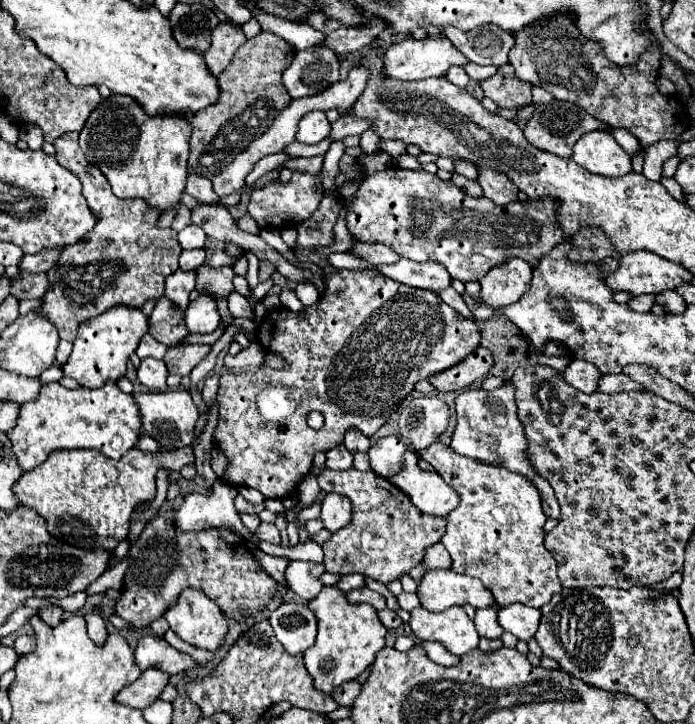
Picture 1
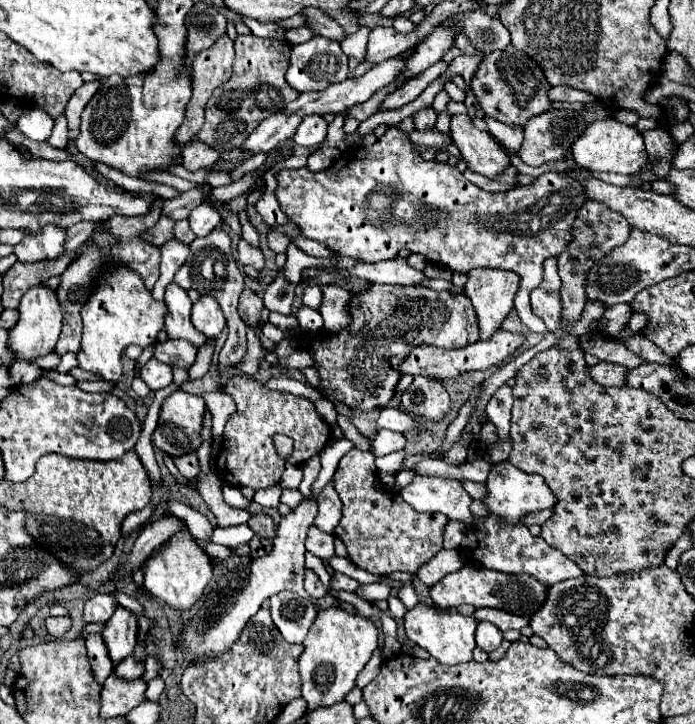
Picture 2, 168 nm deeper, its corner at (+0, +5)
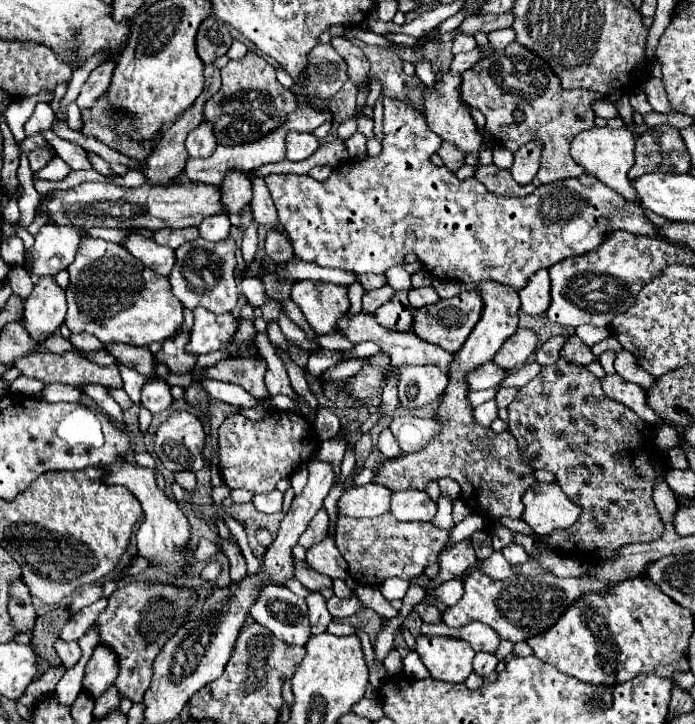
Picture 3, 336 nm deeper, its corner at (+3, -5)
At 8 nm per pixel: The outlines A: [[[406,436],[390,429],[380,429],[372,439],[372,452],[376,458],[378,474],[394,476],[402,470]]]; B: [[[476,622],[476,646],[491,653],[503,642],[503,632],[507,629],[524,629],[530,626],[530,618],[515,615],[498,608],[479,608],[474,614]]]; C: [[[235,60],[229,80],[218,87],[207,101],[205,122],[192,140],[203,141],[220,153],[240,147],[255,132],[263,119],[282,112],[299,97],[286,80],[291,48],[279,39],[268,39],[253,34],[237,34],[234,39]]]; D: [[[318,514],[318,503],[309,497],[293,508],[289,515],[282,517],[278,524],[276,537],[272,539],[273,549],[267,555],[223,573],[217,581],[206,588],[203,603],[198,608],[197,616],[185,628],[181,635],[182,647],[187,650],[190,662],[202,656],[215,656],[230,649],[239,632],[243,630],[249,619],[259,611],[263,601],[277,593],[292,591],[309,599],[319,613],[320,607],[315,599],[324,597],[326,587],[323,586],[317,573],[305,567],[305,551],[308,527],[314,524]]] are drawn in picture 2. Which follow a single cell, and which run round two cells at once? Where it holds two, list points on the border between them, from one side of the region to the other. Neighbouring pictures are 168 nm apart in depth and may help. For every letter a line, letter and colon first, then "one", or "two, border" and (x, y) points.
A: two, border (403, 450), (395, 450), (376, 458)
B: two, border (476, 622), (479, 620), (489, 620), (503, 631)
C: one
D: two, border (305, 567), (303, 569), (303, 587), (315, 598)

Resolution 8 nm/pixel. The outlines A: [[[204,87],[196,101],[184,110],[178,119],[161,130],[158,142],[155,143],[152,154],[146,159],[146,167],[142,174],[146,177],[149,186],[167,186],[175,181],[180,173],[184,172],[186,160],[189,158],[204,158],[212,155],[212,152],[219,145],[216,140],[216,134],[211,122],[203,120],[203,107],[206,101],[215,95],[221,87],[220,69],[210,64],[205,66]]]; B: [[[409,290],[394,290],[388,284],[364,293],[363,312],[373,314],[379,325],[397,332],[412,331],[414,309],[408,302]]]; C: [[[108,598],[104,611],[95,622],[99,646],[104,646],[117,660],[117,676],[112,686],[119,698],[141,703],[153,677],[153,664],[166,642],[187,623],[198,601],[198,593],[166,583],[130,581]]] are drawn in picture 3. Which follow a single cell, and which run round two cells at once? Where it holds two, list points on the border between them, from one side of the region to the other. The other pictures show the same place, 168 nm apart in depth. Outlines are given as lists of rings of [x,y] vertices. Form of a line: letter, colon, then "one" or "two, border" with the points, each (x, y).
A: two, border (203, 120), (187, 135), (184, 141), (189, 157)
B: two, border (394, 290), (390, 298), (373, 314)
C: one

